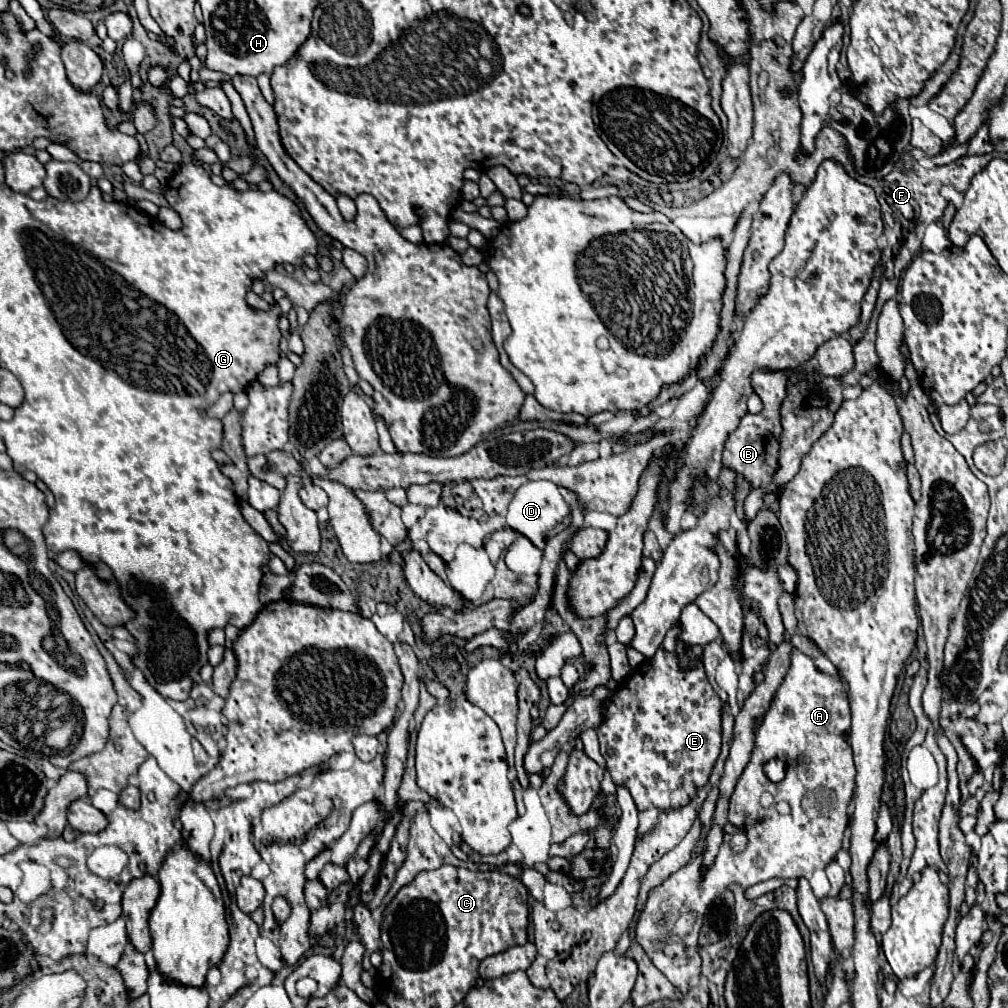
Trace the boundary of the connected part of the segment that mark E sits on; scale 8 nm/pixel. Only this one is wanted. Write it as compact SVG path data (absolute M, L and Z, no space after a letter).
M657 649L653 659L643 661L629 679L617 687L605 707L597 733L601 755L607 761L607 771L615 783L621 783L631 791L637 809L659 807L669 811L689 803L695 787L703 787L709 779L713 763L721 751L721 699L709 685L703 663L683 669L673 653Z

